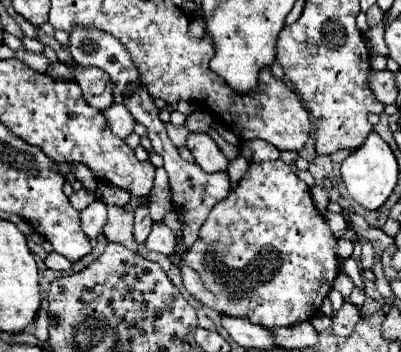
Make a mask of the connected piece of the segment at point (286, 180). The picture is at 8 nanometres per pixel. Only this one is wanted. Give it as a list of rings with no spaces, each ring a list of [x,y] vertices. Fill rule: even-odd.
[[[282,160],[250,164],[238,186],[210,210],[198,240],[184,252],[182,266],[194,272],[182,274],[182,284],[198,302],[224,316],[246,318],[268,330],[308,322],[316,316],[340,274],[338,240],[314,206],[308,186]]]

